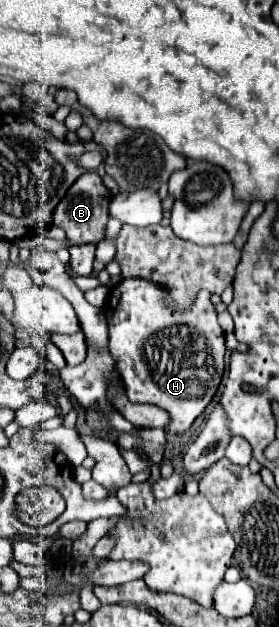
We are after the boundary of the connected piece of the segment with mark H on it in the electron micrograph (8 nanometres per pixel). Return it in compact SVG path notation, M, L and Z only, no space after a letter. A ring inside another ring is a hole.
M122 279L110 289L104 305L108 319L108 349L116 361L116 371L132 403L150 403L170 413L168 433L184 433L214 397L224 373L224 331L216 321L216 311L208 291L200 291L196 303L186 313L170 313L164 301L166 291L144 279ZM186 325L188 331L180 327ZM150 337L150 365L146 343ZM178 351L178 357L176 357Z

